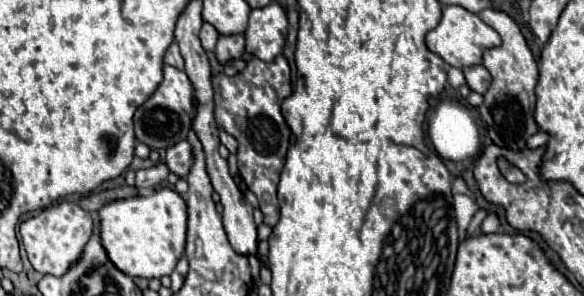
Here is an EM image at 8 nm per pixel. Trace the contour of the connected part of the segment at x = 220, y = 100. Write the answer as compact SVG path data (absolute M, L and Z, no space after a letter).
M280 54L272 62L262 62L252 58L236 76L218 74L214 76L214 102L216 102L216 124L224 128L230 136L238 140L238 170L246 186L260 200L260 210L264 214L266 226L276 226L280 218L276 188L280 170L284 166L284 156L288 150L290 128L282 118L280 104L292 94L290 66Z

